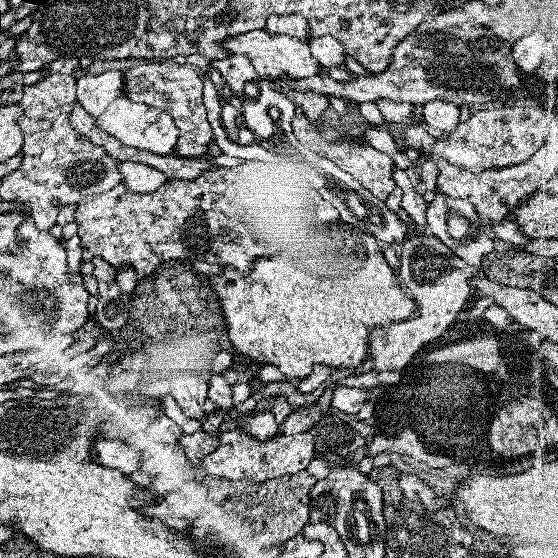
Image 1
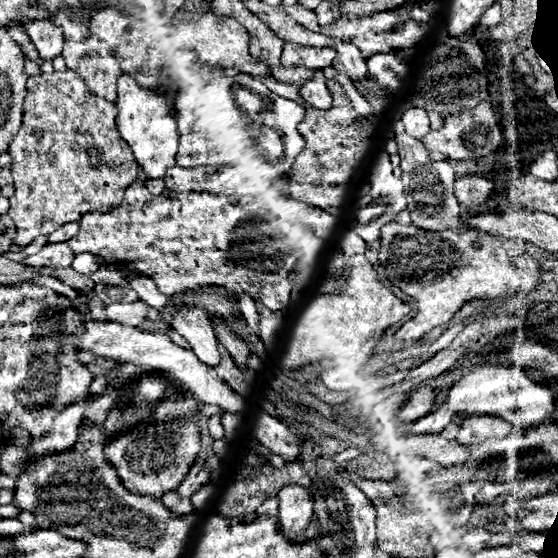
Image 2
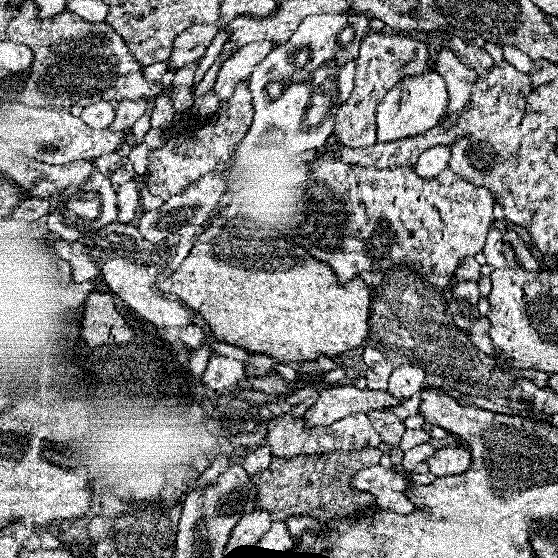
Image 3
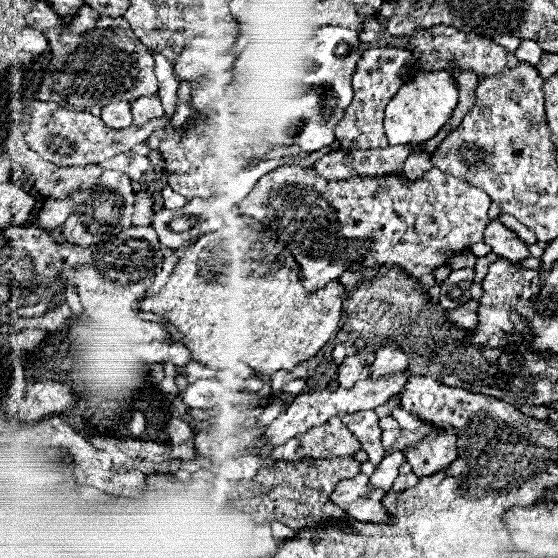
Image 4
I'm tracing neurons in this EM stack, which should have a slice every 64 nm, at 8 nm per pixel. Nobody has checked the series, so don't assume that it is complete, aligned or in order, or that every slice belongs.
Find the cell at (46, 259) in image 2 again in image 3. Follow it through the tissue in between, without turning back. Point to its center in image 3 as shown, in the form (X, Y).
(494, 253)

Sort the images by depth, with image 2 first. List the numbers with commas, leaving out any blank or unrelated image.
2, 4, 3, 1

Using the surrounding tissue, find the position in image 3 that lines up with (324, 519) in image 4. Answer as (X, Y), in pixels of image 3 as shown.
(337, 504)

